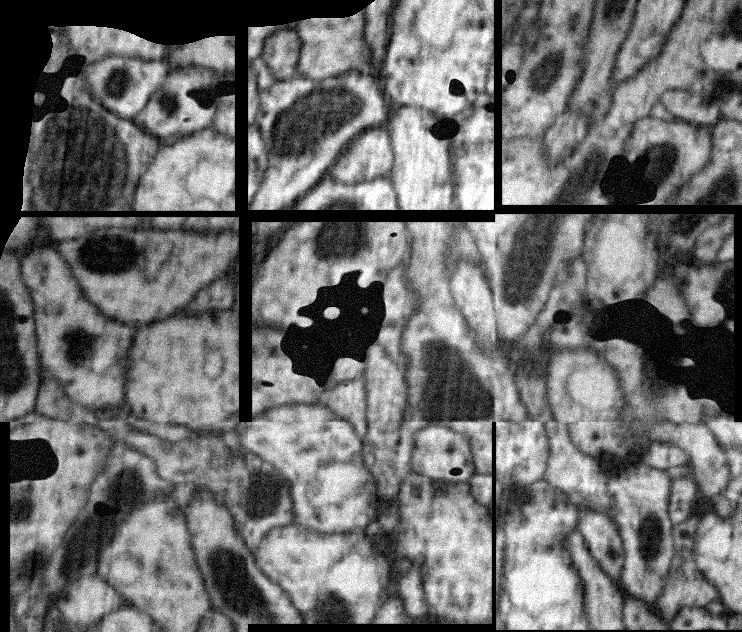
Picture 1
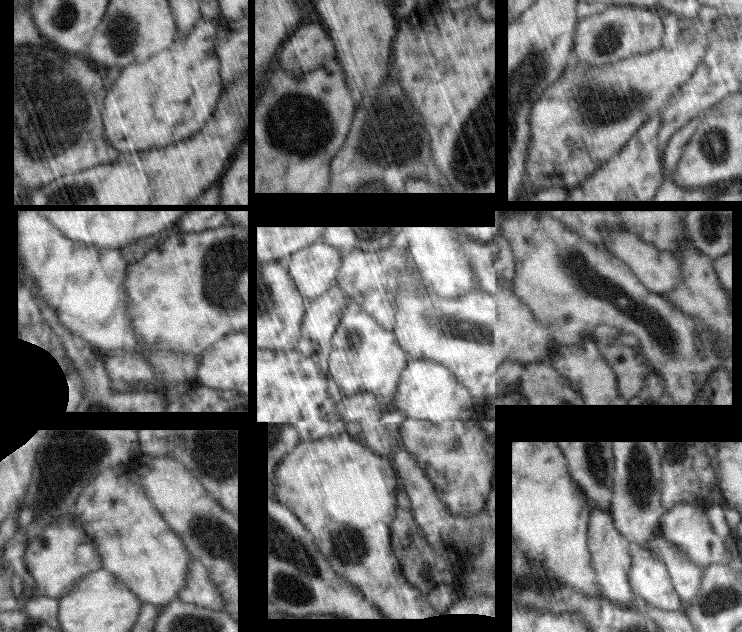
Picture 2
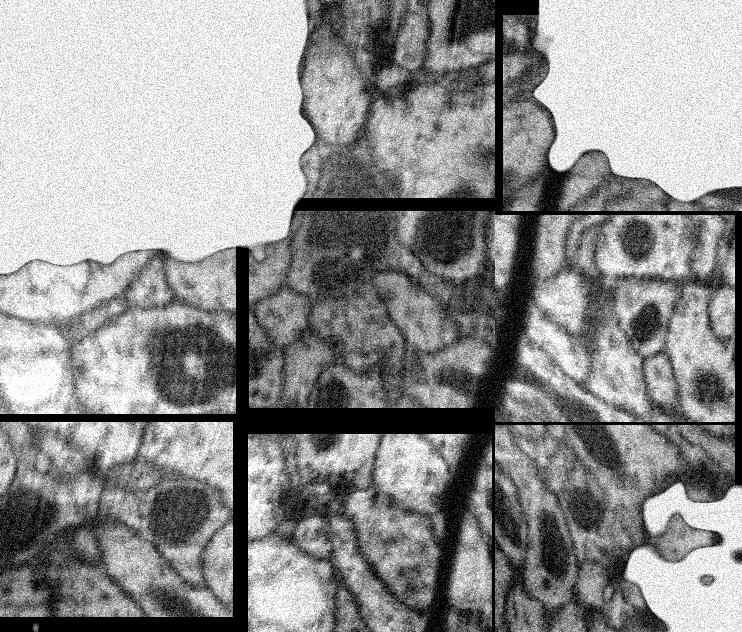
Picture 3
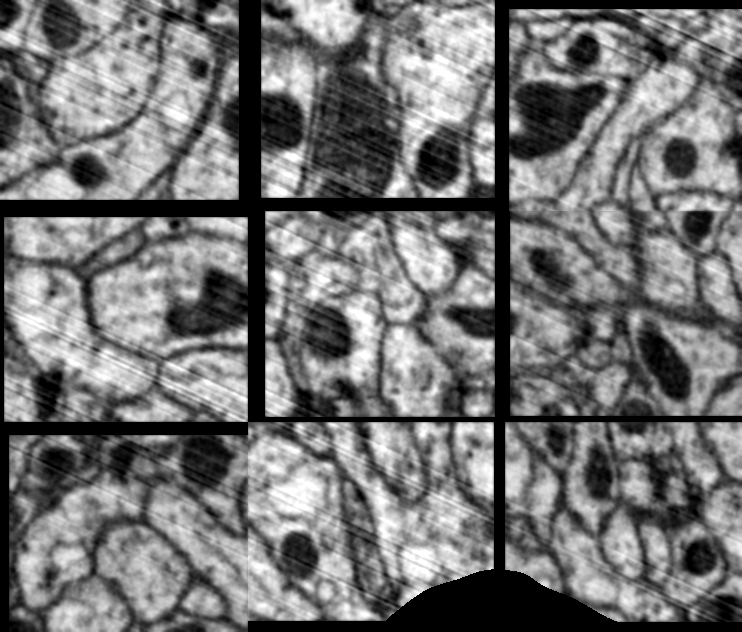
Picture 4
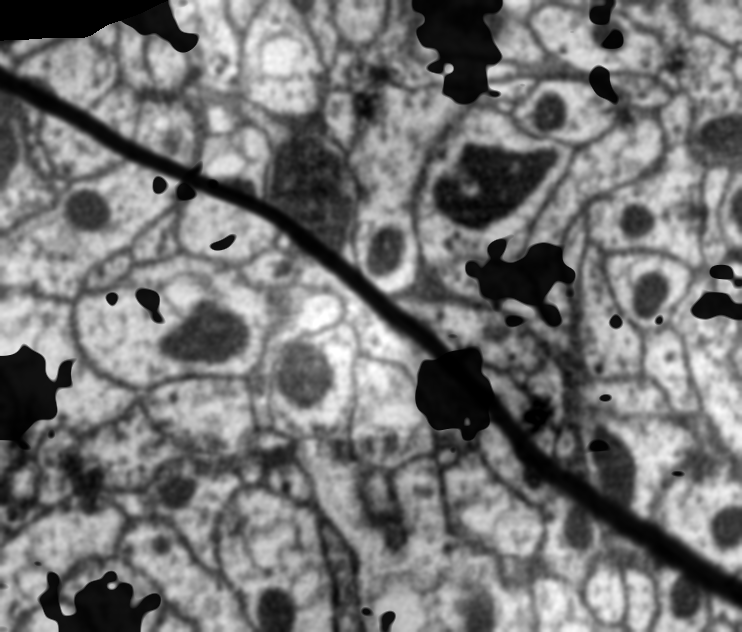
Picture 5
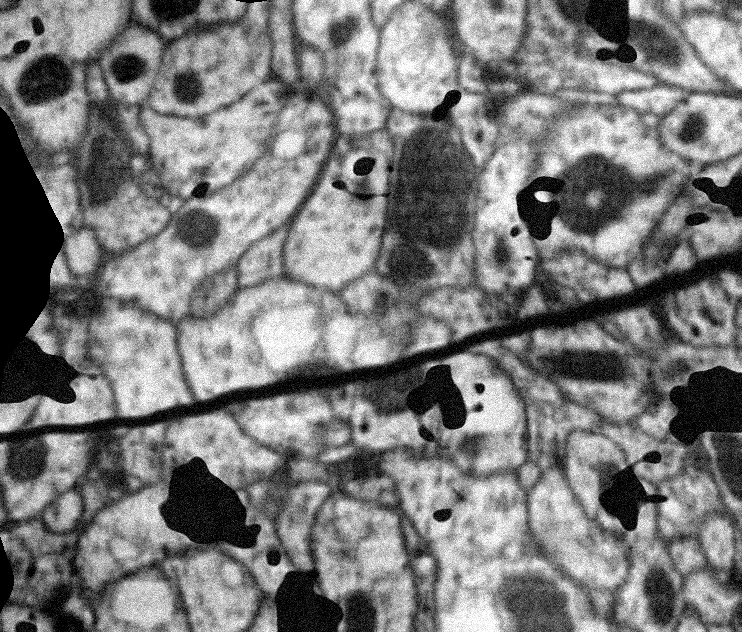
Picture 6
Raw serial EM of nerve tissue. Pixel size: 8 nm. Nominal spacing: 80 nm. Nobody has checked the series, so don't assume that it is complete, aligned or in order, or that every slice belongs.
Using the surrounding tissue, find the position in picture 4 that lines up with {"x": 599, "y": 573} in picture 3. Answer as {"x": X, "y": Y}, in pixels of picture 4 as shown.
{"x": 641, "y": 477}

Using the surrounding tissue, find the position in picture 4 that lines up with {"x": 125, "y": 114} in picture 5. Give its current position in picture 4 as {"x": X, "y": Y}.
{"x": 149, "y": 34}

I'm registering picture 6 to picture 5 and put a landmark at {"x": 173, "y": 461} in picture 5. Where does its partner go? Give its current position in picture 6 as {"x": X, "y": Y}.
{"x": 257, "y": 467}

